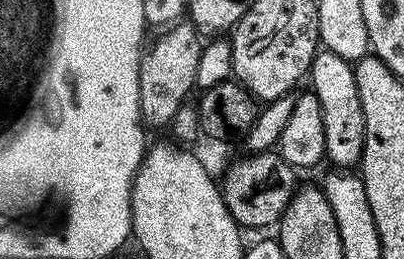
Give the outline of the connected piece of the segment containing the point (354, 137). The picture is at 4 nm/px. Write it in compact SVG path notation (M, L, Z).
M322 49L314 54L308 74L309 88L320 101L320 112L324 115L325 160L342 171L350 171L361 162L364 151L366 128L364 107L360 107L360 91L356 87L356 75L351 62L340 59L332 51Z

